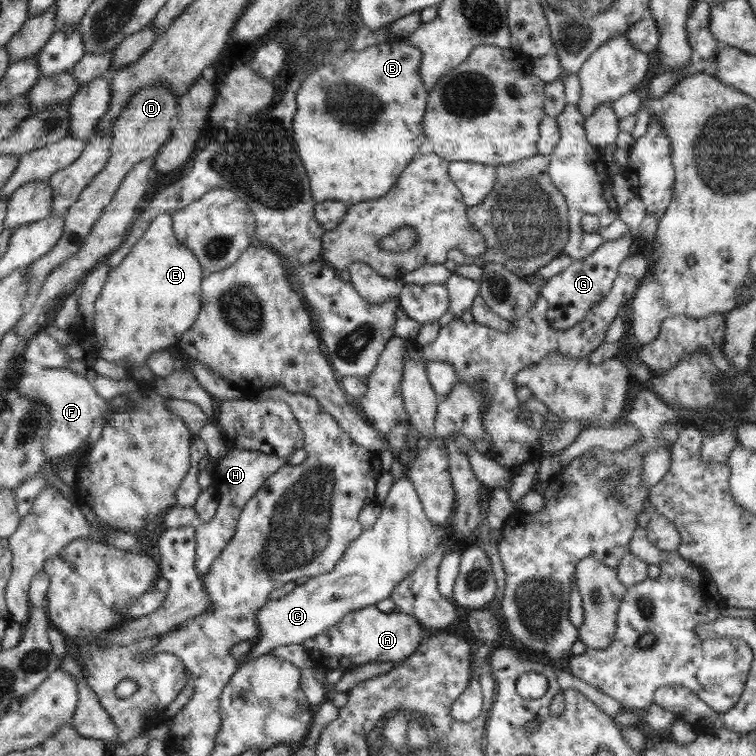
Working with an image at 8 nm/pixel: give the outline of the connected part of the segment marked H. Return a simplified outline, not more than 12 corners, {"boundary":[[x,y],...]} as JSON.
{"boundary":[[230,448],[215,462],[218,507],[196,523],[196,569],[209,572],[240,512],[281,460]]}

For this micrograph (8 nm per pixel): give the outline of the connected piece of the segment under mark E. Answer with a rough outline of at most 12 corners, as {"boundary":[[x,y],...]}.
{"boundary":[[156,216],[96,299],[98,354],[131,370],[176,345],[204,275]]}

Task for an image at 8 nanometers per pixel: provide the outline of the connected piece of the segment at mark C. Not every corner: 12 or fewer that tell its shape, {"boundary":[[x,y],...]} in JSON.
{"boundary":[[395,480],[334,571],[256,613],[248,659],[302,645],[390,598],[442,542]]}

